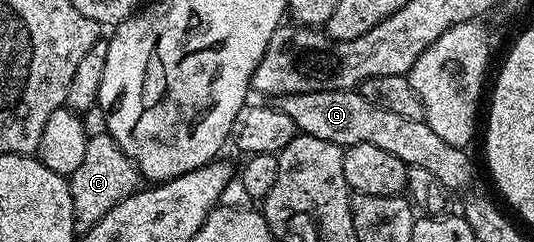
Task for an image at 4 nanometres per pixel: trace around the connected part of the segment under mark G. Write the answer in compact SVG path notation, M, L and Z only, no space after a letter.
M359 90L282 95L278 106L286 117L292 118L297 132L322 137L322 141L330 141L345 149L354 145L376 144L408 166L429 169L449 191L464 188L472 179L472 161L465 148L447 145L425 121L391 113Z

